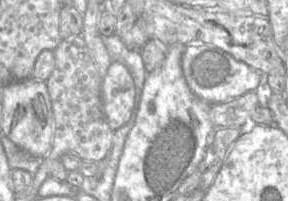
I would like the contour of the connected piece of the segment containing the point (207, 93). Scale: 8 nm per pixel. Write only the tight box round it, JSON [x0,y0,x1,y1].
[182,44,266,105]

